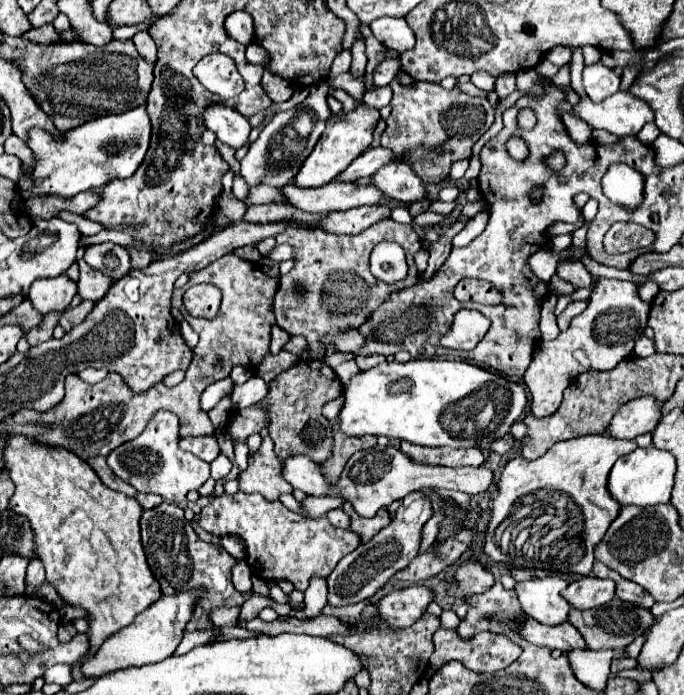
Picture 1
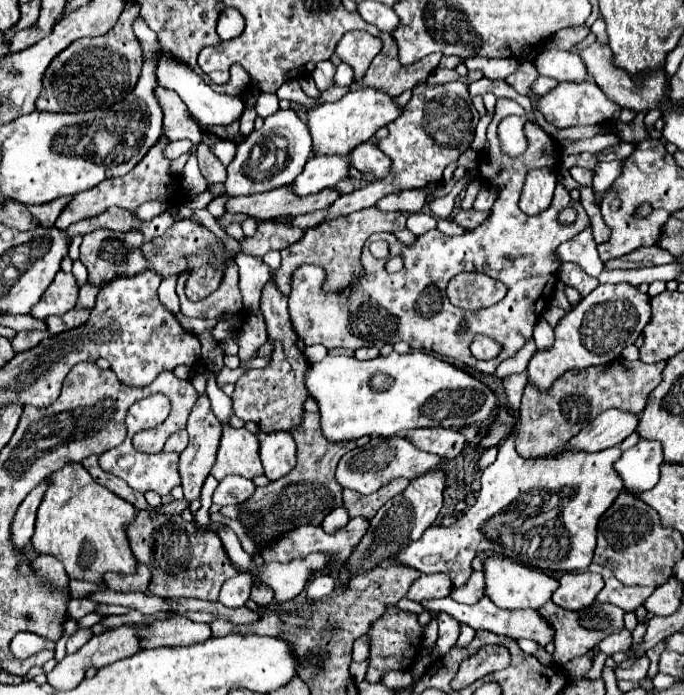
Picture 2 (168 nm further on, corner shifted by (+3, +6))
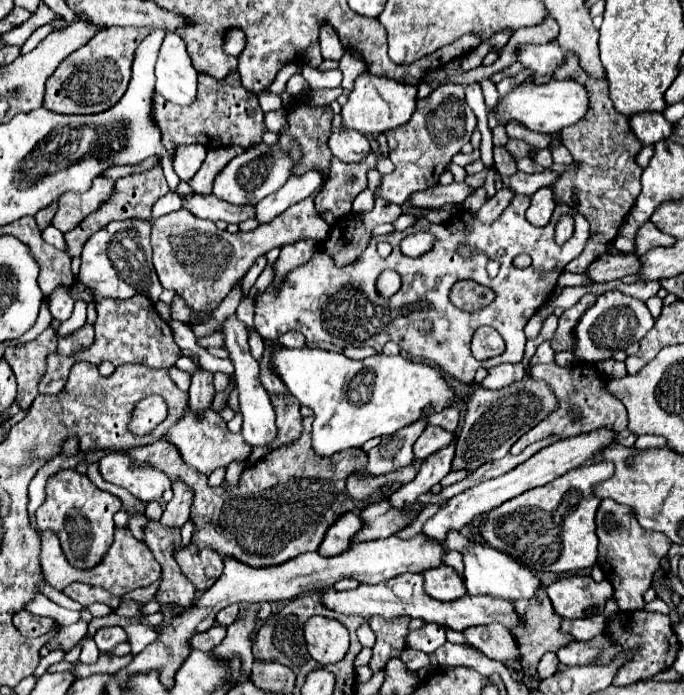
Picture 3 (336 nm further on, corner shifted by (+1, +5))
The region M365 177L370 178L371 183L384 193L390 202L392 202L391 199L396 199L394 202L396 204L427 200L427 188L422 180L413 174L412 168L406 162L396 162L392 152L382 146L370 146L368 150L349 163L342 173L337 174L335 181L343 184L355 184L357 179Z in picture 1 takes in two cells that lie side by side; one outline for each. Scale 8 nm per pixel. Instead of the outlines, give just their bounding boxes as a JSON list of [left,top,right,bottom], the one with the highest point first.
[[335,145,396,184],[371,161,427,204]]

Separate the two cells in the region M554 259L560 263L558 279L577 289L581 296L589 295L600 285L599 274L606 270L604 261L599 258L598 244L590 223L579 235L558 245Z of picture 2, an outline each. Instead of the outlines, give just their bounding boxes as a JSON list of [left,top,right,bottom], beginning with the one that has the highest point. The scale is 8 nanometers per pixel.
[[554,223,606,278],[558,262,600,296]]

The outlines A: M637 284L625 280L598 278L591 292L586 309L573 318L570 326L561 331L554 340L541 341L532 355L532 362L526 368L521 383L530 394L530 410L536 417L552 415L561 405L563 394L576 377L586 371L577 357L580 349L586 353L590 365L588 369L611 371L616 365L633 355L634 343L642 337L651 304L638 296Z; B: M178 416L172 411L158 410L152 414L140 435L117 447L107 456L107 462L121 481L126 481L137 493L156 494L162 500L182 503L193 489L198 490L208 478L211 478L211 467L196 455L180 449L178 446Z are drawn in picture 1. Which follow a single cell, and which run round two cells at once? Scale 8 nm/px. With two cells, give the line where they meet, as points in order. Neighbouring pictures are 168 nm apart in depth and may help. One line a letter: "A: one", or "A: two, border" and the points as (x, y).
A: one
B: one

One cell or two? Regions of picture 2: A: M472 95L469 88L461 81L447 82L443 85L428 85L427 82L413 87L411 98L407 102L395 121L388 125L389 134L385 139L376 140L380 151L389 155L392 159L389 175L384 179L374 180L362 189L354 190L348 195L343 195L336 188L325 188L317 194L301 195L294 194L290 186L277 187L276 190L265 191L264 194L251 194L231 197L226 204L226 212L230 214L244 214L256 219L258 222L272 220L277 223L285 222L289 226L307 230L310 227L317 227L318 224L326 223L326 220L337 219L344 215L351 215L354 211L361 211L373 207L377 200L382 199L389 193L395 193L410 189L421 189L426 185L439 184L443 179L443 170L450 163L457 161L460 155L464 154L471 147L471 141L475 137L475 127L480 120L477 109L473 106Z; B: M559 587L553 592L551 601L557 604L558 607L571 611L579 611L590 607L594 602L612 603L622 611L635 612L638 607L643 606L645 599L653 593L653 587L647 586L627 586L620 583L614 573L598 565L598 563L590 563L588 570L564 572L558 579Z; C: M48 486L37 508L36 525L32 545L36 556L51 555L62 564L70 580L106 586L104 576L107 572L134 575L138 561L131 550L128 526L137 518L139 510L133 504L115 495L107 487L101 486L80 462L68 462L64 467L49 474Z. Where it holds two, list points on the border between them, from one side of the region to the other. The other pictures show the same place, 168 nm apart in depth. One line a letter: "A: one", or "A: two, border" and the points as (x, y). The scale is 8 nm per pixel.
A: two, border (341, 193), (325, 209), (317, 209), (295, 215), (277, 215), (271, 219)
B: two, border (588, 570), (597, 572), (603, 581), (603, 585), (596, 595), (596, 601)
C: one

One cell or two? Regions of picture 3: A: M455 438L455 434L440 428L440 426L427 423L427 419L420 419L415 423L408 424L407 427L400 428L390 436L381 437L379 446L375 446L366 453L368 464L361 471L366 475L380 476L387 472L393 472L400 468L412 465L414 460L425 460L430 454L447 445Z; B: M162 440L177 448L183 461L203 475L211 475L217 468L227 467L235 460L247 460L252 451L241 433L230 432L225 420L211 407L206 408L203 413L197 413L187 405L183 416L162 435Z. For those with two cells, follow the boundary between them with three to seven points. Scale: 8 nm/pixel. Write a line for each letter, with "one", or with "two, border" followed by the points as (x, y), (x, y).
A: two, border (428, 424), (412, 446), (412, 453), (416, 459)
B: one

